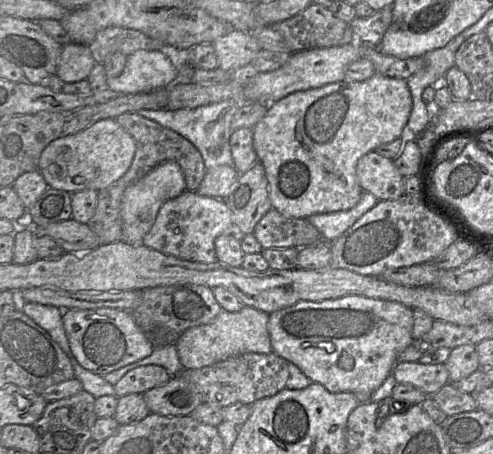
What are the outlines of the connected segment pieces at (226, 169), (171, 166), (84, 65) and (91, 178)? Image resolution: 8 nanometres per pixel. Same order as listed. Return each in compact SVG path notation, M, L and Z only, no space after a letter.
M221 165L206 170L205 176L196 192L203 196L223 199L230 194L238 181L240 173L234 166Z
M165 161L150 170L140 179L129 185L122 198L122 238L121 241L138 245L152 228L160 207L168 200L186 190L183 171L175 161Z
M71 42L62 47L56 74L66 83L78 82L87 79L95 64L89 45Z
M115 118L101 119L80 132L61 135L50 142L40 156L38 170L51 188L69 193L85 189L99 192L126 173L133 161L135 150L133 137Z

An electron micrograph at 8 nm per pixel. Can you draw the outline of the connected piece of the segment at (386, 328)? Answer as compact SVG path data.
M347 295L337 299L327 299L319 302L299 301L296 304L269 314L268 332L270 335L272 351L286 361L297 366L312 382L319 383L329 392L352 392L355 395L372 395L383 382L392 374L398 362L398 355L413 342L413 311L398 302L369 298L359 295Z

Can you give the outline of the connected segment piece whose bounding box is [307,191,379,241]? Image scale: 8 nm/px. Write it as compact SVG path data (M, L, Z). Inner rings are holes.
M363 191L359 202L351 209L331 213L314 214L307 220L321 234L321 239L334 241L348 230L362 215L373 208L378 199L371 193Z

